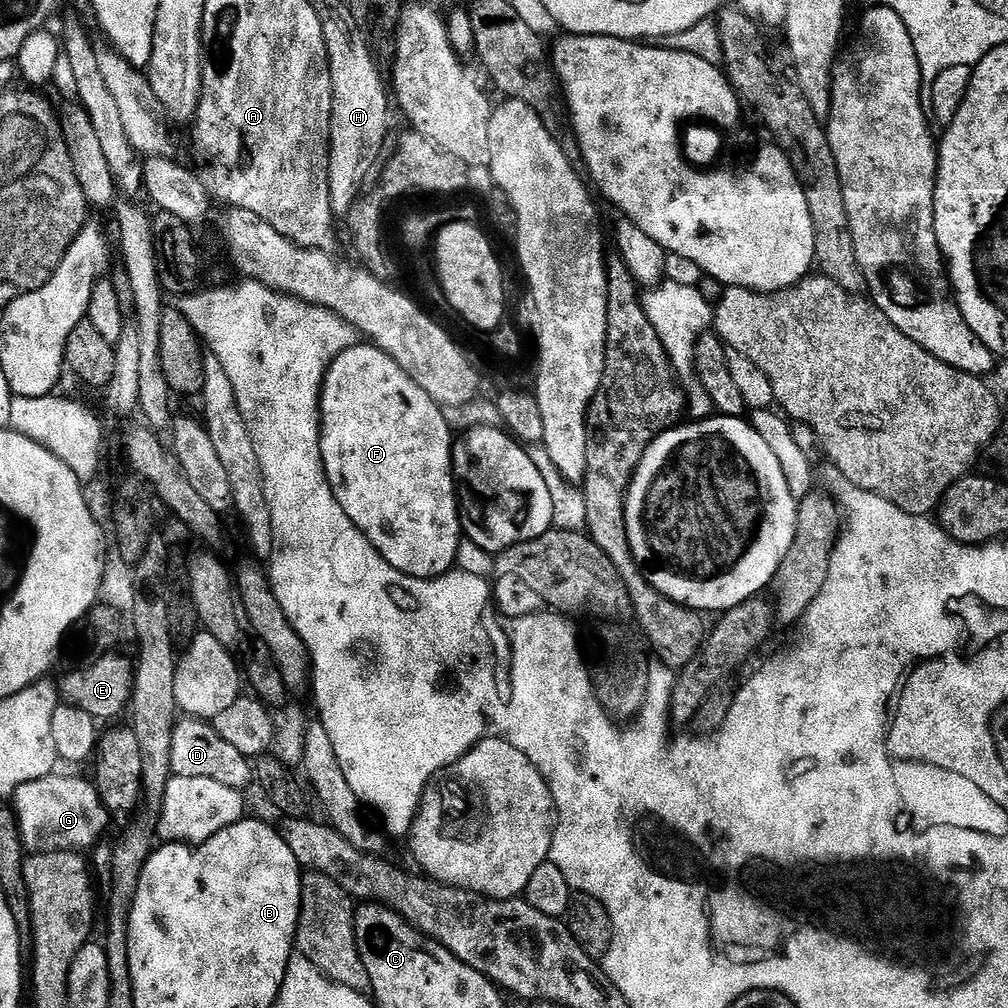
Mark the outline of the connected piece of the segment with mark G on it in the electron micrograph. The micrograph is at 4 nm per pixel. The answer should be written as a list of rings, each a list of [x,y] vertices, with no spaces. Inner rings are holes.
[[[44,776],[41,780],[18,786],[14,811],[20,829],[20,839],[29,853],[57,850],[85,850],[100,840],[108,828],[109,812],[104,809],[95,787],[76,776]]]

